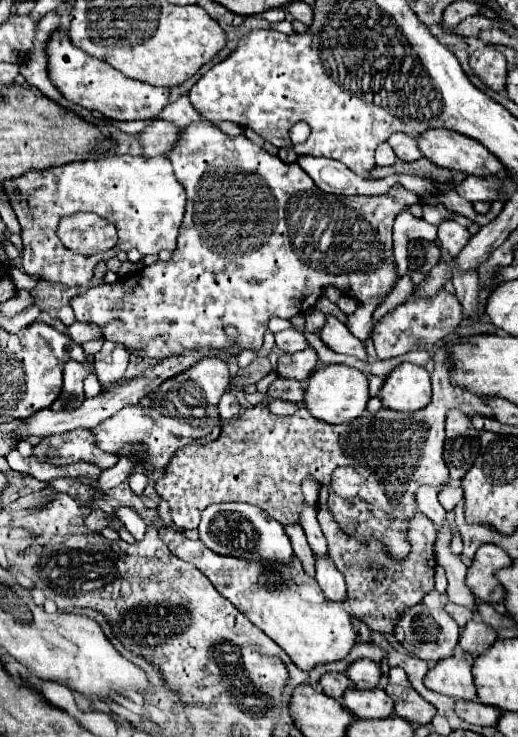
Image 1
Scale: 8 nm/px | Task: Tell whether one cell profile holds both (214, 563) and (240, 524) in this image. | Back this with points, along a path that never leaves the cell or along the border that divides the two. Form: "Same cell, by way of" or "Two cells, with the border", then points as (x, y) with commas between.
Two cells, with the border (200, 539), (201, 543), (204, 543), (210, 550), (218, 554), (237, 556), (249, 561), (265, 563), (289, 561), (293, 554)

